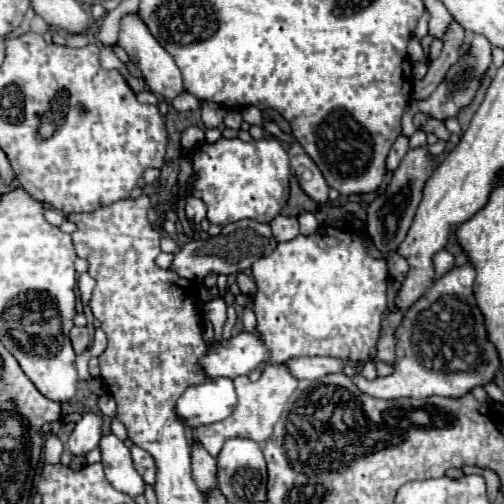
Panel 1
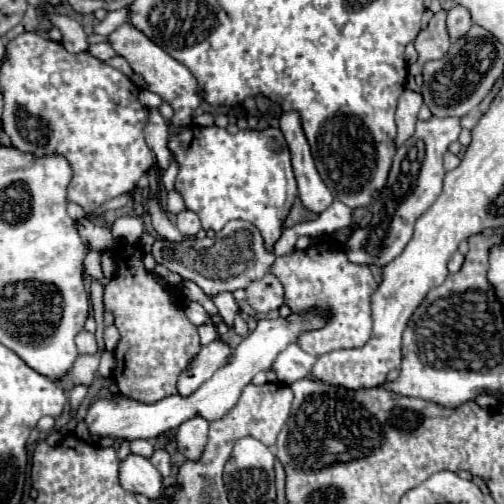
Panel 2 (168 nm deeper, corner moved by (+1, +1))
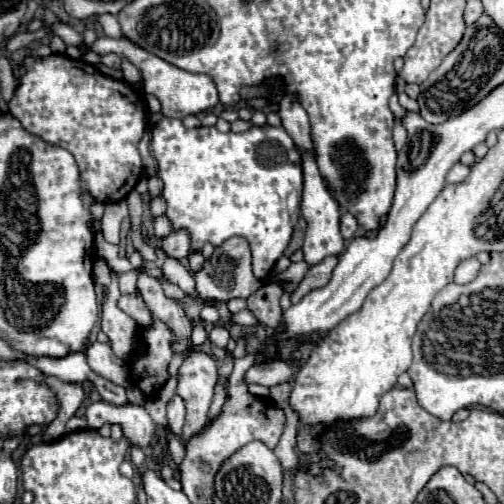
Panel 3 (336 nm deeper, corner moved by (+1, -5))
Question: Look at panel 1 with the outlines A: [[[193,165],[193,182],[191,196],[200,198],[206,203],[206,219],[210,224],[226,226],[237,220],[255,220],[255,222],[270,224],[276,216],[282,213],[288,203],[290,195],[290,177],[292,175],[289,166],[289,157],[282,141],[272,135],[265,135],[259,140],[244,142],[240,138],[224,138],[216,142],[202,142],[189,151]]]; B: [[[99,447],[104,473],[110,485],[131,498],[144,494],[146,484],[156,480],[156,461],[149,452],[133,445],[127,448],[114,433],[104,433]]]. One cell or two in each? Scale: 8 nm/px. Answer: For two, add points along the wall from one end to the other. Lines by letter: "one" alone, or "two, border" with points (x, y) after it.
A: one
B: two, border (131, 448), (130, 454), (133, 466), (146, 483)

